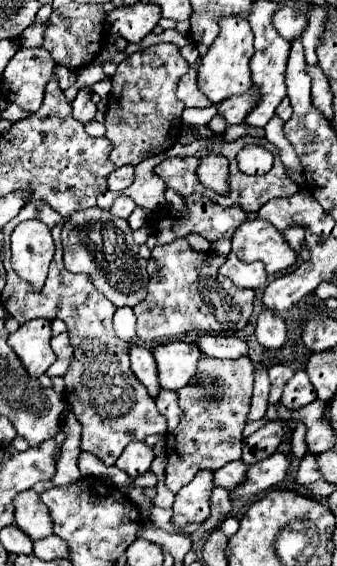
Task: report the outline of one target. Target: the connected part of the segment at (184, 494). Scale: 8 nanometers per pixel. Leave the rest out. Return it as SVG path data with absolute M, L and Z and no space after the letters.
M202 469L176 493L172 525L182 529L190 523L202 523L210 517L210 493L214 489L214 471Z

